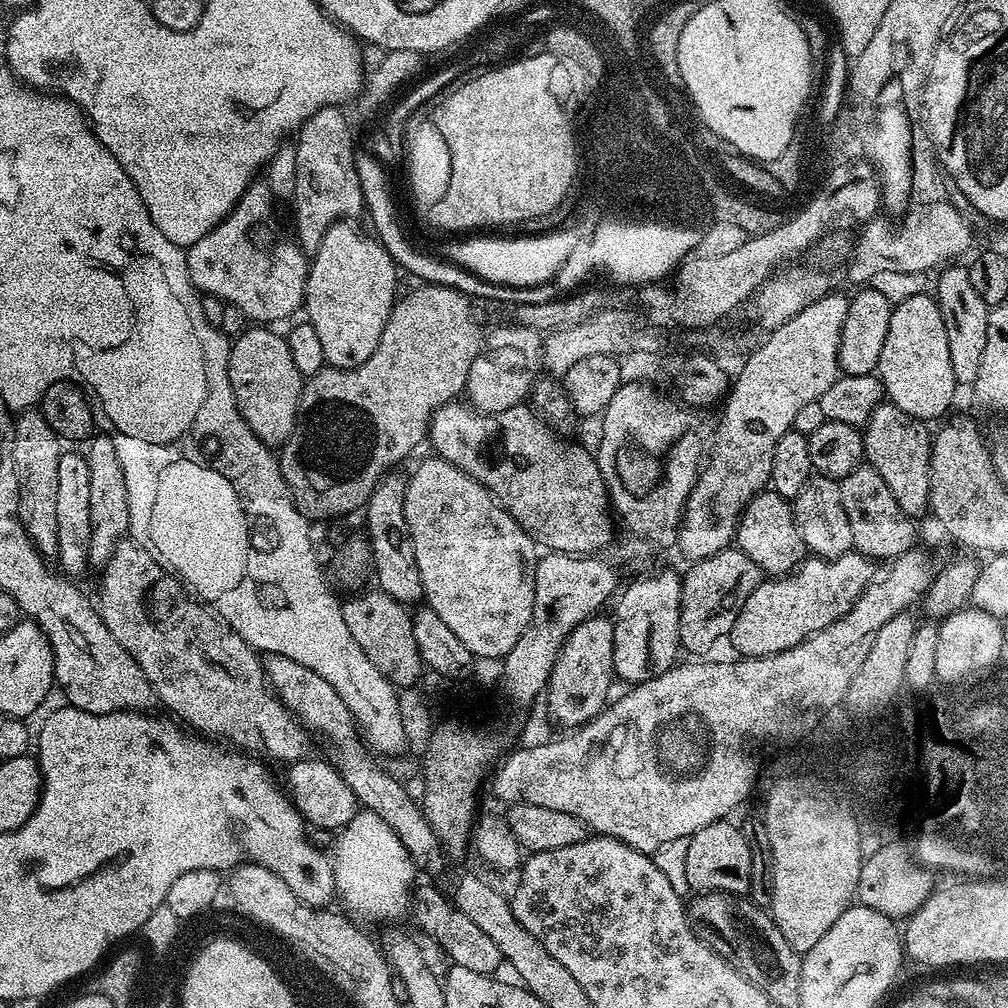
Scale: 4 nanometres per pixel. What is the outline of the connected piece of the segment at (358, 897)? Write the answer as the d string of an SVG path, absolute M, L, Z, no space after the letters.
M359 809L339 836L338 858L333 868L337 897L348 906L347 911L372 922L388 922L406 914L416 865L389 823L373 811Z

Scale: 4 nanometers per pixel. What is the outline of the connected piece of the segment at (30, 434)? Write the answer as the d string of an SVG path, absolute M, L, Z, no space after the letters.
M24 410L15 417L10 441L11 471L20 487L20 520L25 534L40 555L55 557L58 550L58 458L62 441L38 410Z

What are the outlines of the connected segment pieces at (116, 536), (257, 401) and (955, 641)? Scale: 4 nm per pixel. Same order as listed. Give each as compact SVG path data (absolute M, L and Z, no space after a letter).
M101 434L95 435L87 445L87 465L90 466L90 524L91 542L88 551L88 562L91 567L102 568L109 560L110 554L116 549L117 542L123 539L128 532L129 526L129 502L126 494L125 474L118 462L117 451L110 436Z
M252 326L231 341L228 349L228 373L230 386L234 390L236 408L240 416L250 426L250 430L261 442L276 450L284 445L296 425L296 411L300 405L300 394L304 391L305 381L298 366L294 366L294 358L290 358L290 346L283 335L280 336L268 326Z
M965 606L945 616L937 627L934 648L934 670L936 680L950 684L966 679L969 675L981 675L990 669L1004 650L1003 624L999 617L975 606Z

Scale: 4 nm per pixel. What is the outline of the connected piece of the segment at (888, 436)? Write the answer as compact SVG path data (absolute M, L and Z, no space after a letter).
M891 402L879 404L862 428L864 460L878 470L882 482L890 486L890 494L894 494L898 506L902 506L902 510L913 518L919 518L923 512L929 511L932 436L928 428L925 421L915 420L906 414L906 410L898 410L898 406Z

